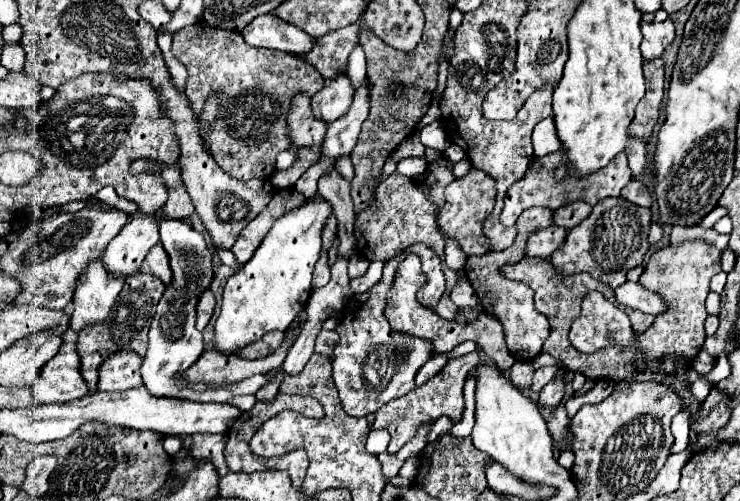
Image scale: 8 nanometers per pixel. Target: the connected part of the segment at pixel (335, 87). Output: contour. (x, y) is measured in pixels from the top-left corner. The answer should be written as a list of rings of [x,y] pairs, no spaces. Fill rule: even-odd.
[[[341,74],[337,78],[329,80],[329,84],[325,84],[323,90],[319,90],[311,98],[313,114],[317,114],[319,120],[333,122],[349,110],[349,106],[353,102],[353,94],[355,94],[355,88],[353,88],[349,76]]]

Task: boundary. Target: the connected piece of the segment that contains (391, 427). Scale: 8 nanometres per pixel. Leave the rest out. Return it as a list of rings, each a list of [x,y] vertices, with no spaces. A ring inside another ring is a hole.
[[[477,352],[449,360],[445,364],[445,368],[439,374],[435,374],[431,380],[427,380],[423,386],[415,386],[413,392],[409,392],[407,396],[391,400],[381,407],[381,410],[377,412],[377,420],[373,422],[372,429],[385,429],[391,432],[391,444],[389,444],[387,452],[397,452],[403,444],[407,444],[417,434],[417,430],[423,424],[435,422],[441,416],[449,416],[453,420],[453,424],[457,424],[463,416],[463,410],[465,410],[463,384],[465,384],[465,378],[469,376],[469,372],[475,370],[477,364],[479,364]]]

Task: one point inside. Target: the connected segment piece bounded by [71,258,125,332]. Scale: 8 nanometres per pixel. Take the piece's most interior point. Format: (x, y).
(96, 292)

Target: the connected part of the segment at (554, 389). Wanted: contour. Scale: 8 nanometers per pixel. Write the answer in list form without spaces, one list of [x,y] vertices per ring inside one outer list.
[[[559,374],[557,378],[553,378],[539,394],[539,404],[541,406],[549,406],[549,408],[555,408],[565,396],[565,376]]]

